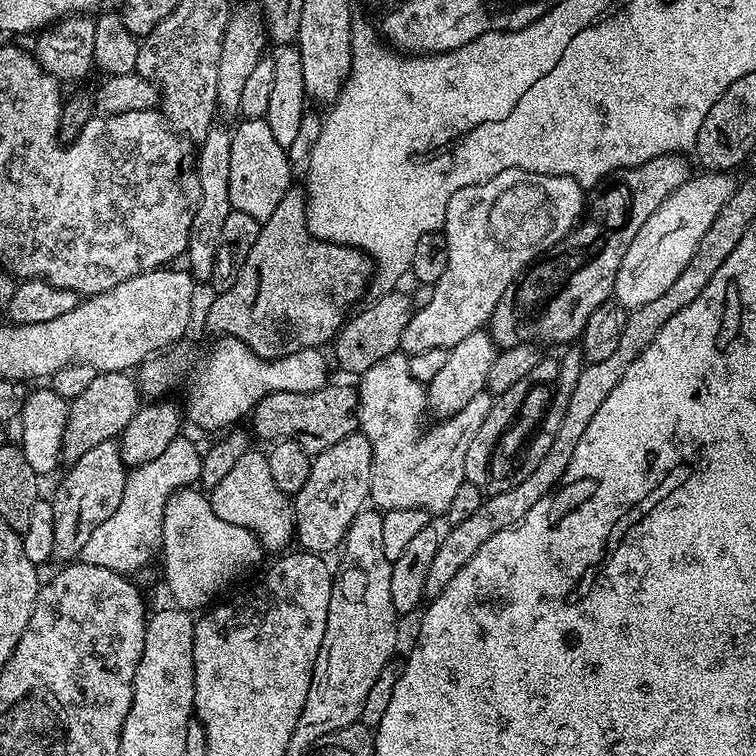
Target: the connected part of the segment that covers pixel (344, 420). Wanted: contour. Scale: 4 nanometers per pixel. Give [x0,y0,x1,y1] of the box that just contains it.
[250,385,357,454]

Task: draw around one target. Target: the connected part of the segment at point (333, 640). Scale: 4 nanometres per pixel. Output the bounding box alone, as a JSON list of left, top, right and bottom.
[292,507,398,746]

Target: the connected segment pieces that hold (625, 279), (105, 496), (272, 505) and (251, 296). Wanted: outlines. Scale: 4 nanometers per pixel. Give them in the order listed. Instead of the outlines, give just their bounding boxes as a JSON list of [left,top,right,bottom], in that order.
[[613,172,738,310],[50,440,129,562],[210,450,294,553],[208,188,374,360]]

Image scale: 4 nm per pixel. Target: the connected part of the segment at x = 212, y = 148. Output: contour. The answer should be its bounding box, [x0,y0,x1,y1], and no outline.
[186,126,234,282]

